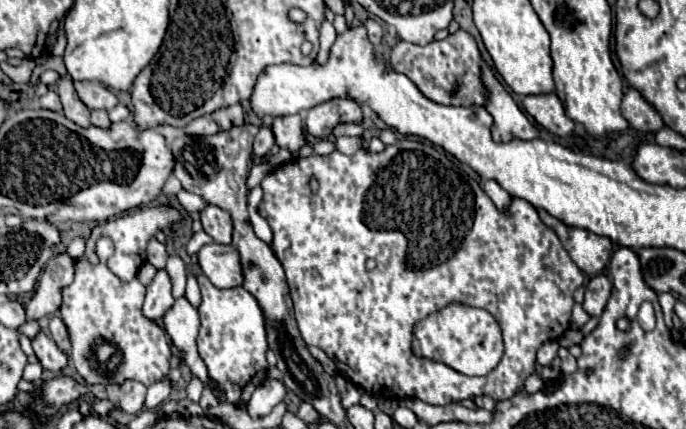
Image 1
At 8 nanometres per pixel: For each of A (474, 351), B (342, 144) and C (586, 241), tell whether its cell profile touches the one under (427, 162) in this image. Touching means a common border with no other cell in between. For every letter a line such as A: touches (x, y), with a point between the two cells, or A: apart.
A: touches (447, 364)
B: touches (349, 154)
C: touches (562, 244)

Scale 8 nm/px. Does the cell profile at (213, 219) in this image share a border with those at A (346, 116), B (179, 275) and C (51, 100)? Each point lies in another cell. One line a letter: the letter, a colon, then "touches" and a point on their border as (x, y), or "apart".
A: apart
B: apart
C: apart

